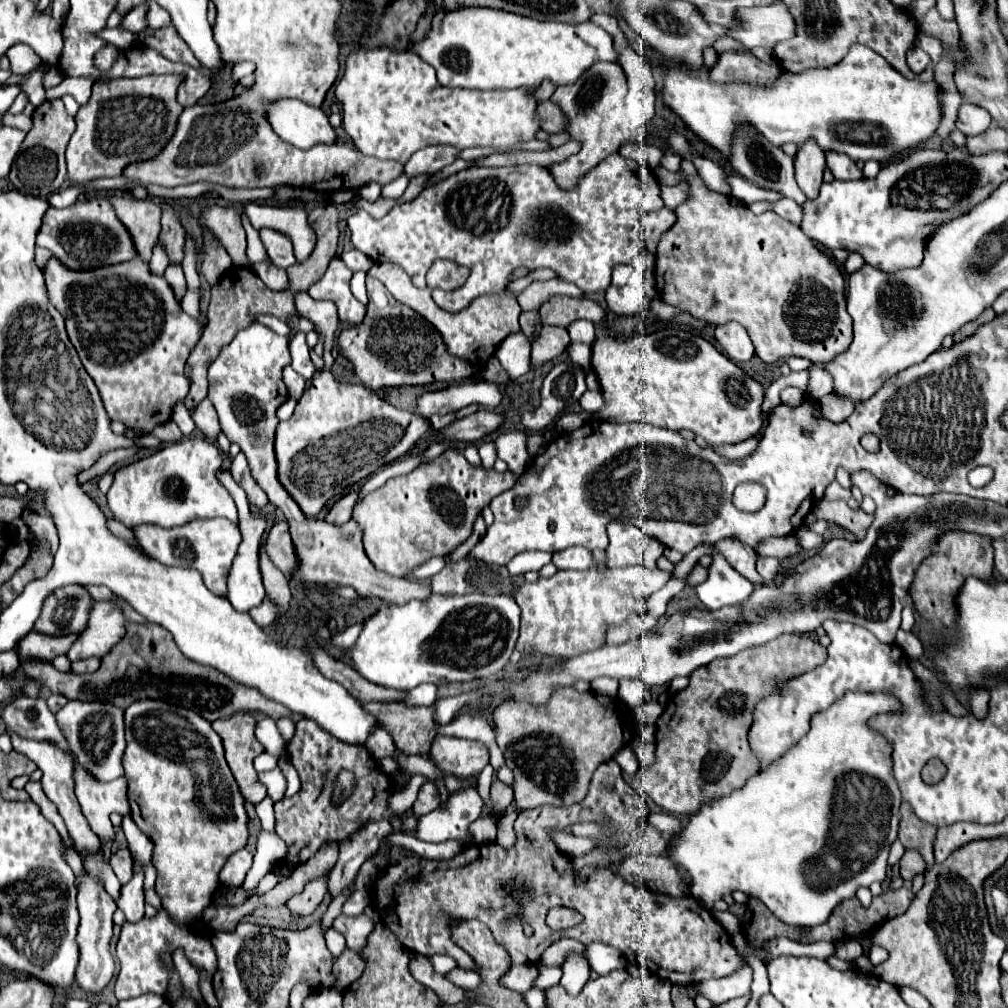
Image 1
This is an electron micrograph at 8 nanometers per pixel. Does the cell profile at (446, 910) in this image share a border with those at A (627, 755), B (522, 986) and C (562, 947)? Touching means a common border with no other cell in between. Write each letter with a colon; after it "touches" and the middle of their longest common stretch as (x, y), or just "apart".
A: touches (617, 763)
B: touches (522, 963)
C: touches (557, 940)

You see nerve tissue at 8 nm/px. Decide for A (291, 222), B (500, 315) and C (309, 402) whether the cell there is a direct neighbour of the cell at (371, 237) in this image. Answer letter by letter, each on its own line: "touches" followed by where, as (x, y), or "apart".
A: apart
B: touches (465, 306)
C: apart

